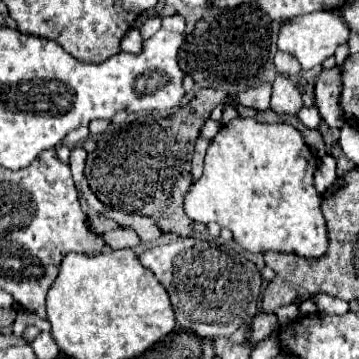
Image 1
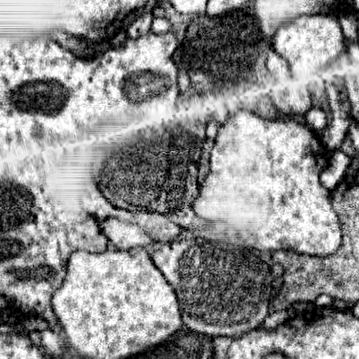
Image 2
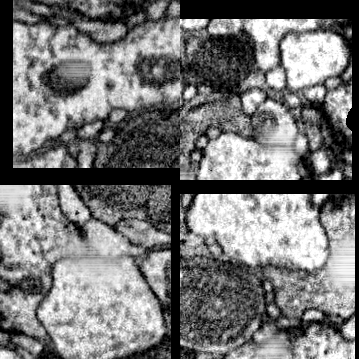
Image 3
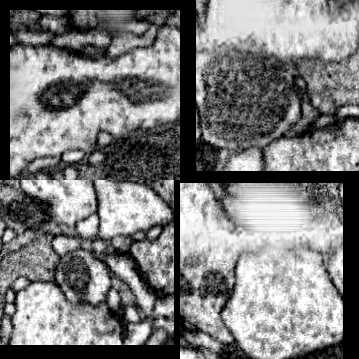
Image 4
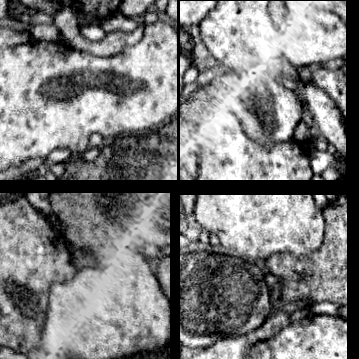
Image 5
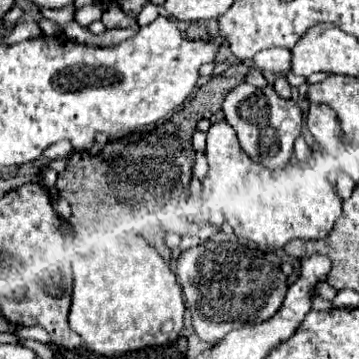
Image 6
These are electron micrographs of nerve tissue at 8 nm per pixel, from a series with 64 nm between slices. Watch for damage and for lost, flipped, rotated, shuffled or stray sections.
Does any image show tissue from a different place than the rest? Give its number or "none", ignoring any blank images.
none

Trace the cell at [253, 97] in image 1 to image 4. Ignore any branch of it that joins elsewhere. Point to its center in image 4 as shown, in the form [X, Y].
[63, 245]

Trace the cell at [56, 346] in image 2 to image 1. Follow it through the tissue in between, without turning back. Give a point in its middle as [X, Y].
[44, 345]

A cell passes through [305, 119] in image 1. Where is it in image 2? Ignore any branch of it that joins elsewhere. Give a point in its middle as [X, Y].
[317, 118]

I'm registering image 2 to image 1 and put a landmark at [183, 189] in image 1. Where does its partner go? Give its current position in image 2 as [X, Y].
[191, 187]

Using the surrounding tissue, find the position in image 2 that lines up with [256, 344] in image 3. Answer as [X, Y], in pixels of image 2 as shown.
[269, 328]

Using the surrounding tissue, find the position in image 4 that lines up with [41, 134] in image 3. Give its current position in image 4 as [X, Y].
[29, 156]

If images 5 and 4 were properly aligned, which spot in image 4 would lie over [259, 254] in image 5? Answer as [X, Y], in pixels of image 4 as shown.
[292, 56]

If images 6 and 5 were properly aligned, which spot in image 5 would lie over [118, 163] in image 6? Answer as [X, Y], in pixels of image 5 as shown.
[117, 168]

